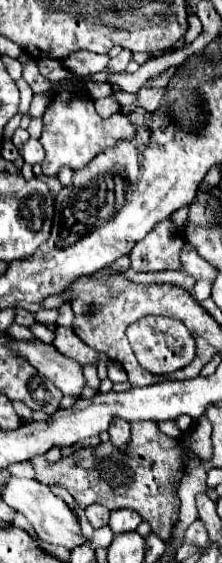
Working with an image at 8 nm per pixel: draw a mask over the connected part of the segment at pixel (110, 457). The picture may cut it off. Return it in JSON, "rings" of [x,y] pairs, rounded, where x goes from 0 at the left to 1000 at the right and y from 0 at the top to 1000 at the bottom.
{"rings":[[[599,748],[590,751],[590,787],[581,787],[581,805],[527,805],[509,798],[509,790],[491,787],[455,787],[437,790],[437,815],[428,815],[428,801],[419,798],[356,798],[338,801],[320,812],[293,812],[257,822],[212,822],[203,812],[158,812],[140,815],[149,829],[158,829],[158,851],[176,858],[203,861],[266,861],[284,869],[302,869],[329,886],[347,890],[356,901],[392,901],[419,893],[473,897],[482,904],[599,904],[617,911],[635,911],[635,918],[689,936],[698,950],[725,954],[734,961],[761,961],[770,954],[770,936],[797,925],[797,876],[788,876],[788,861],[797,854],[815,854],[824,844],[824,790],[797,780],[770,780],[752,773],[734,773],[698,748]]]}

